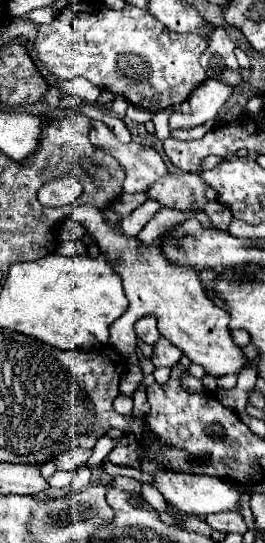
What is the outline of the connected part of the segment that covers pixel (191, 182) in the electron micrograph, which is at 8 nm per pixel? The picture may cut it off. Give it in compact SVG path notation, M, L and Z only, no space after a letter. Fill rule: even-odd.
M171 172L149 186L147 198L165 208L181 212L203 212L217 230L227 230L231 212L217 200L217 192L199 176L185 172Z

